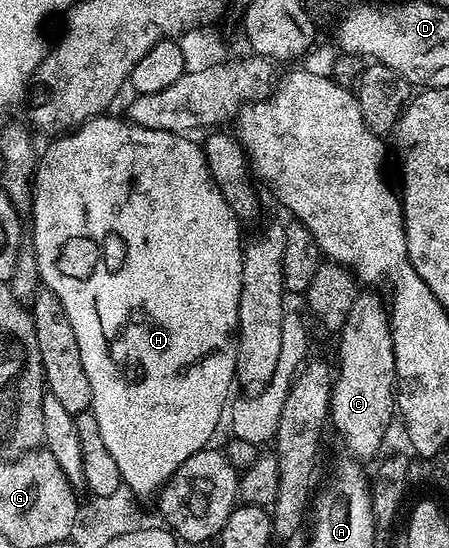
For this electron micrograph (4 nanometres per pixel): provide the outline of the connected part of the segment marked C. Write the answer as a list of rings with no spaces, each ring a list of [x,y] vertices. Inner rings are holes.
[[[365,290],[357,295],[347,318],[343,322],[337,344],[337,360],[341,369],[336,369],[333,395],[329,398],[331,428],[341,435],[345,448],[353,456],[365,460],[381,448],[389,423],[395,420],[395,385],[398,383],[393,353],[393,330],[389,327],[387,304],[376,296],[376,291]]]

